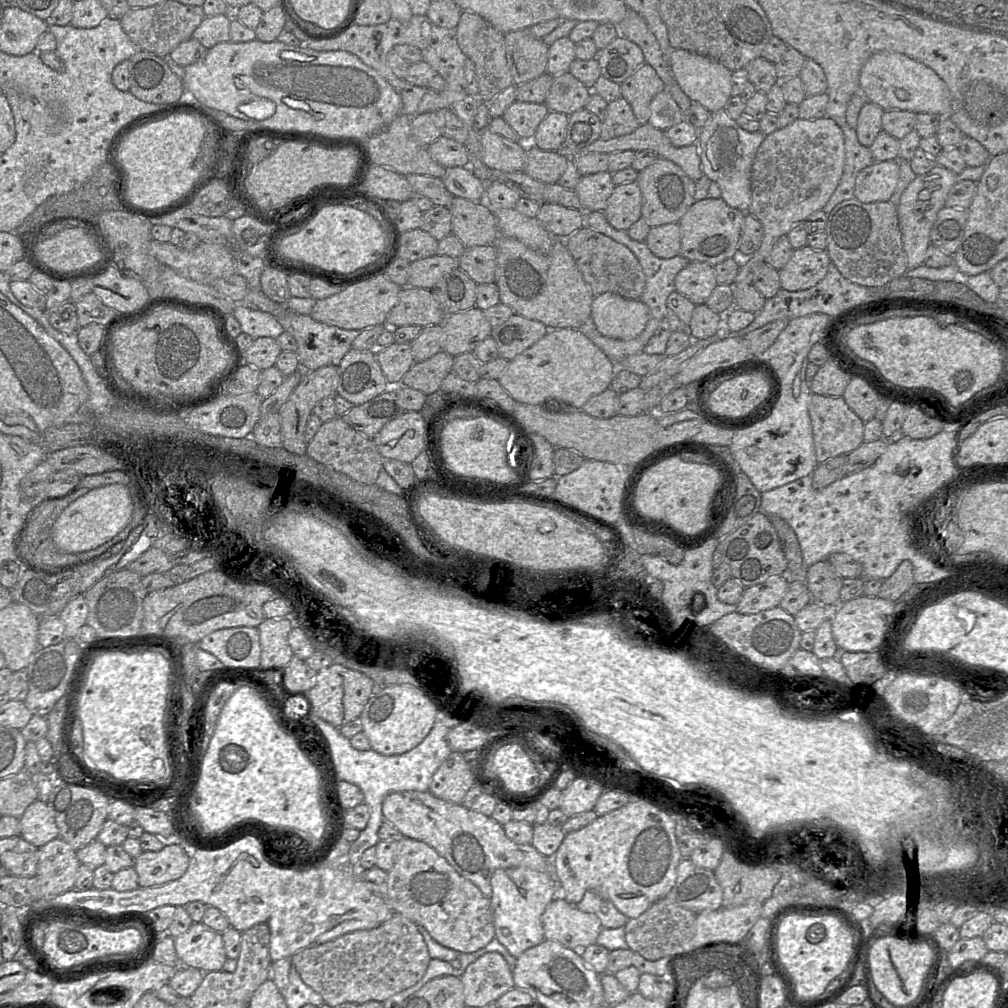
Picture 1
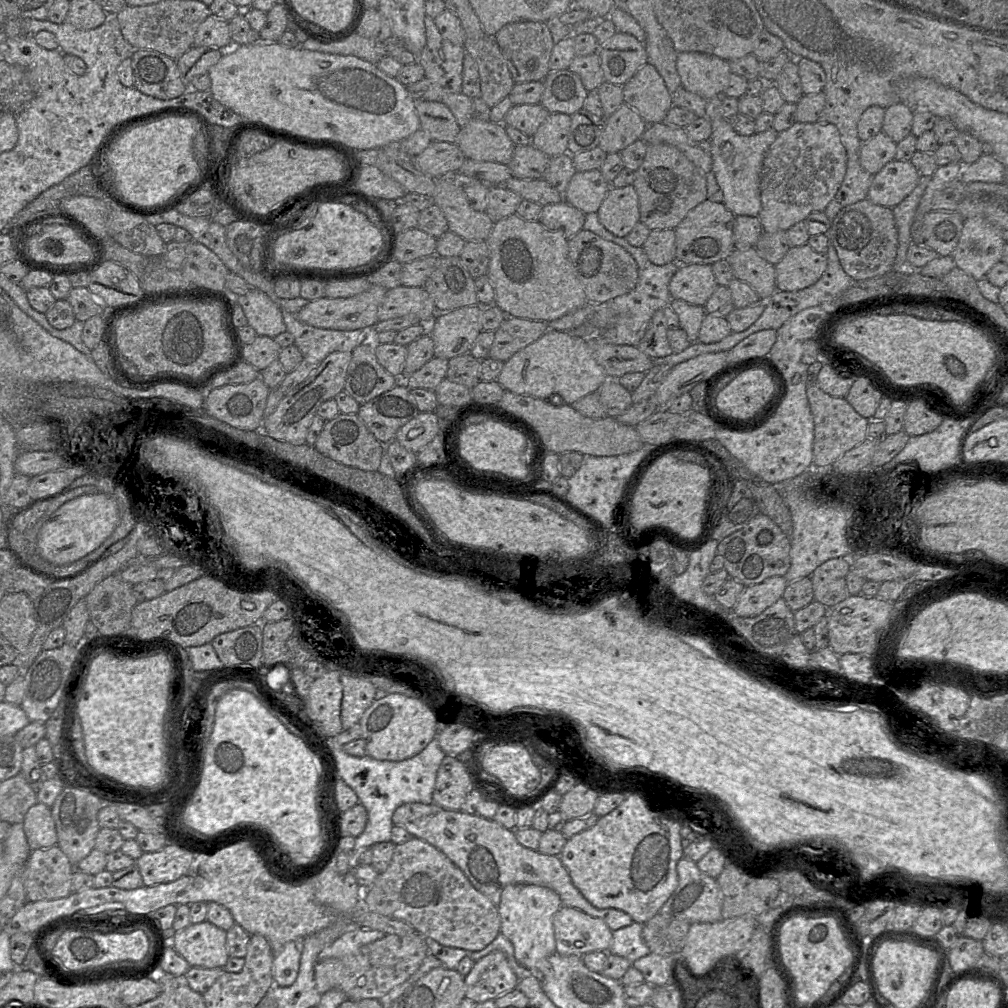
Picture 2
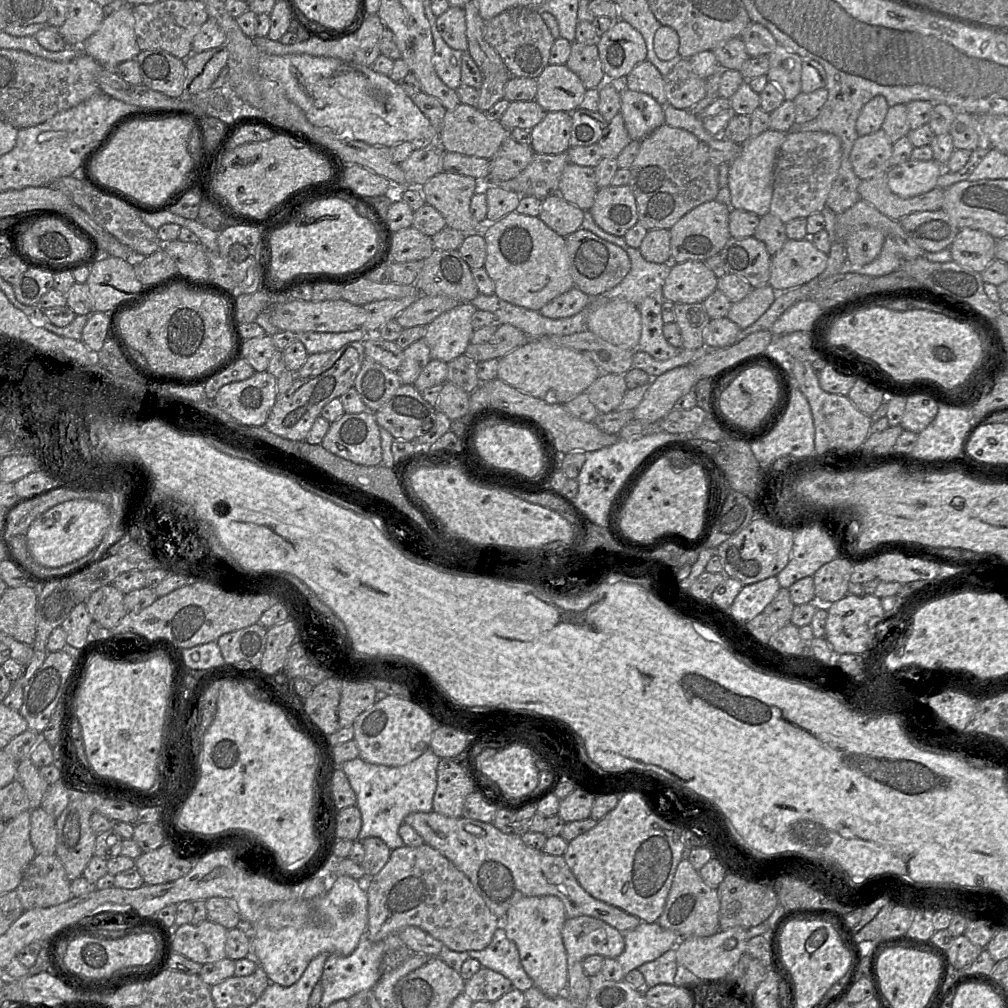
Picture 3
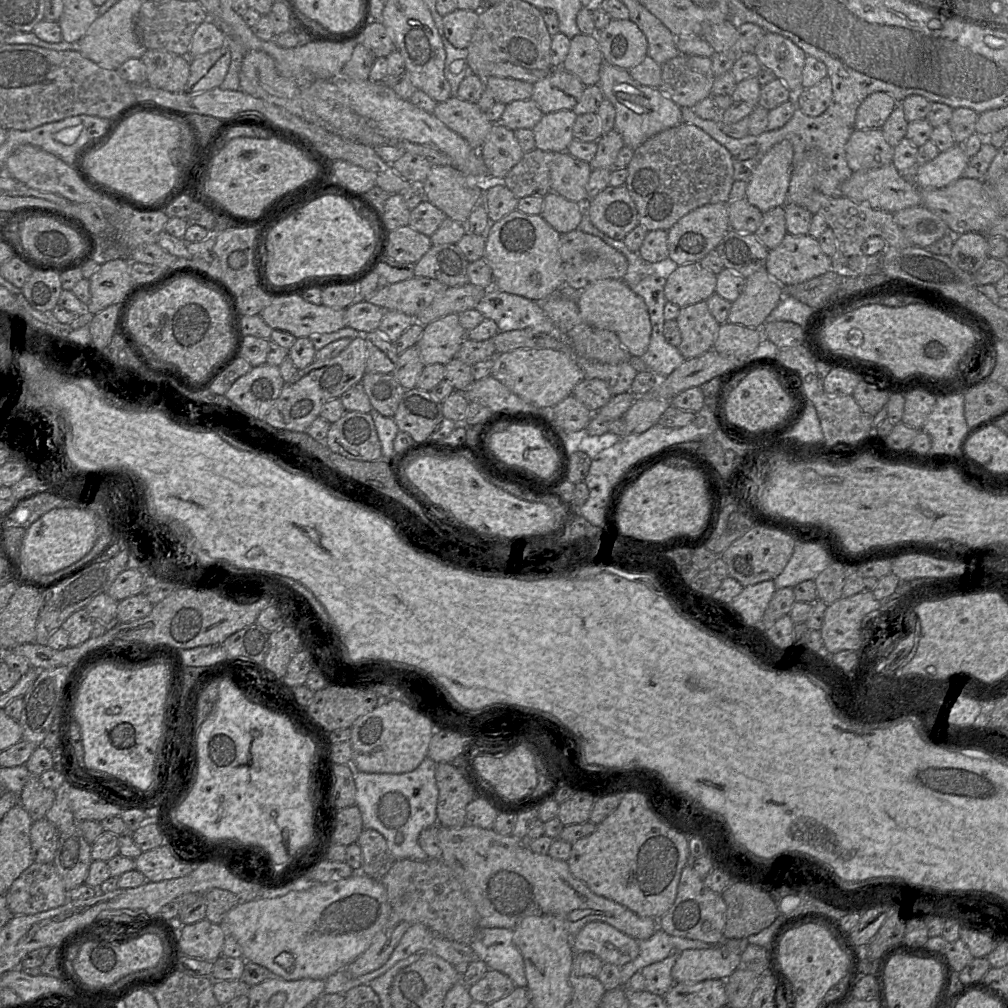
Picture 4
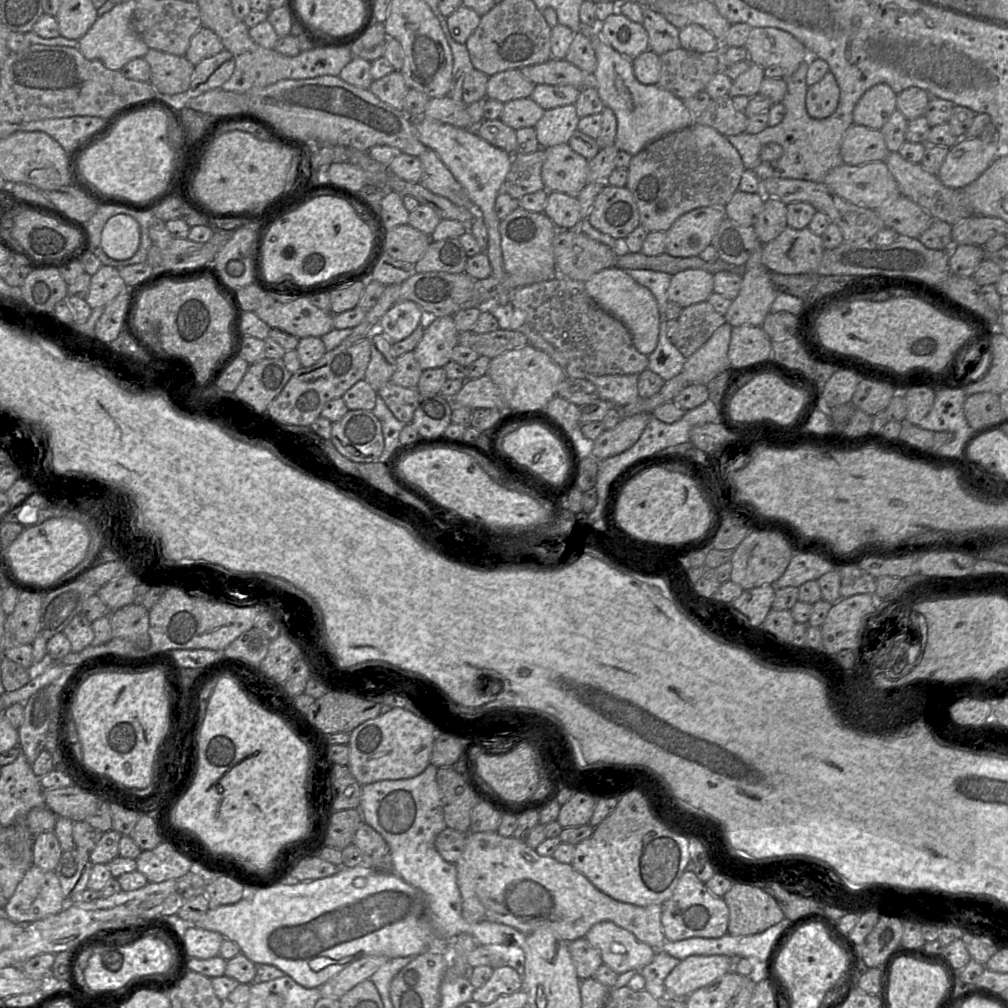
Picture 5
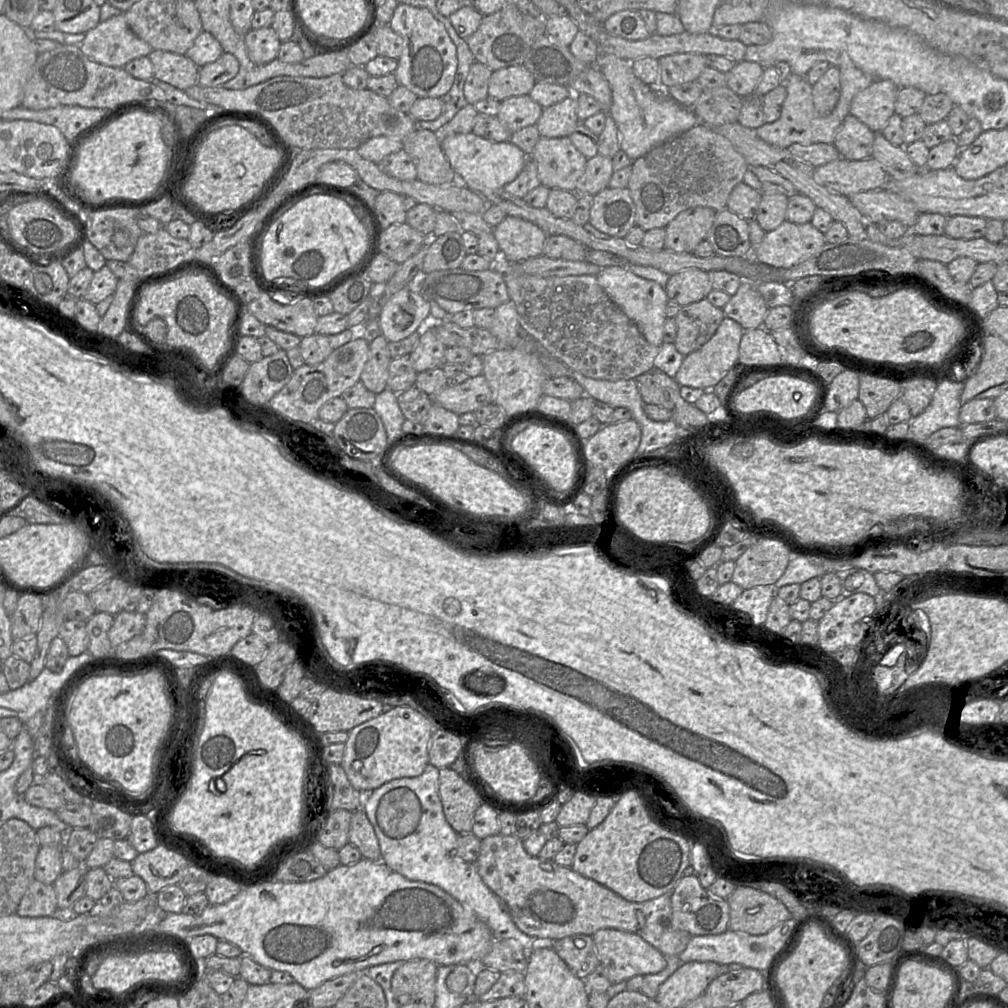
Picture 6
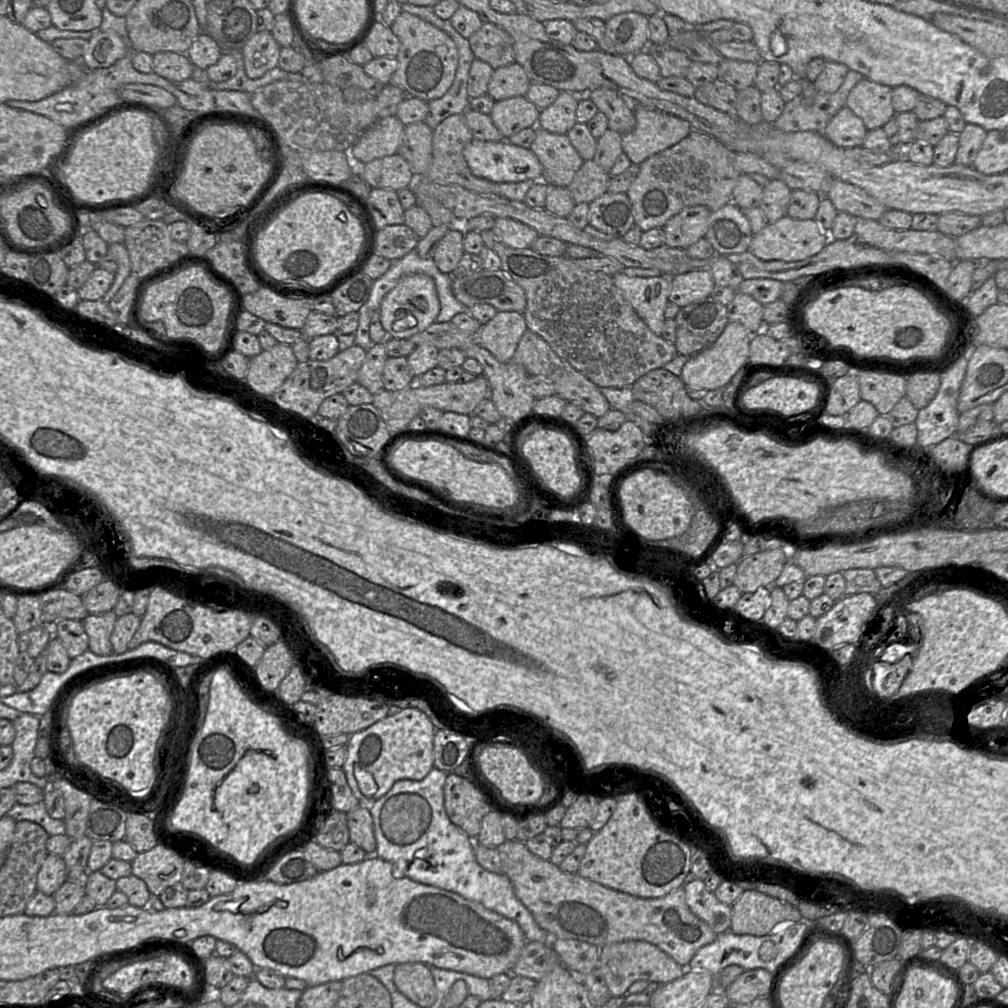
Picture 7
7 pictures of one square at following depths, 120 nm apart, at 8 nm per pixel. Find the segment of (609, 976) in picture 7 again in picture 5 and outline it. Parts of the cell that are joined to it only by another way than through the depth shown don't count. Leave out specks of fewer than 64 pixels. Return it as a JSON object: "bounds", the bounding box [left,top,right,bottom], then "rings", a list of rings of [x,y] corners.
{"bounds":[585,921,655,974],"rings":[[[611,921],[596,923],[588,930],[585,938],[600,952],[603,963],[617,974],[629,970],[640,971],[655,955],[654,948]]]}

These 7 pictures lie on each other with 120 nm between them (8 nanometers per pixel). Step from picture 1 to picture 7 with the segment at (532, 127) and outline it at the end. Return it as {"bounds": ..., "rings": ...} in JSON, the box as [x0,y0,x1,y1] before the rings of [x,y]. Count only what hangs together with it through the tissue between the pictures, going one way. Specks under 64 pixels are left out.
{"bounds":[490,96,541,140],"rings":[[[517,96],[495,102],[490,117],[508,140],[521,130],[538,125],[541,110],[526,96]]]}

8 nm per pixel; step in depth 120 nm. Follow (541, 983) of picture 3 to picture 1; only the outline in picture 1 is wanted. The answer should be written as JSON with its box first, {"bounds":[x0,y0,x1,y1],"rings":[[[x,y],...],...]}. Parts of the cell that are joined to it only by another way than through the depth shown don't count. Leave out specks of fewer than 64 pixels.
{"bounds":[490,867,559,958],"rings":[[[527,867],[497,869],[493,872],[491,879],[490,879],[490,883],[492,887],[490,905],[492,909],[492,916],[493,916],[493,922],[494,922],[495,938],[510,952],[510,954],[513,957],[518,958],[527,949],[537,946],[538,944],[542,943],[545,940],[544,931],[543,931],[543,927],[541,923],[541,916],[546,906],[559,894],[559,884],[557,883],[557,880],[553,875],[553,867],[552,867],[552,873],[541,873],[539,871],[529,869]]]}

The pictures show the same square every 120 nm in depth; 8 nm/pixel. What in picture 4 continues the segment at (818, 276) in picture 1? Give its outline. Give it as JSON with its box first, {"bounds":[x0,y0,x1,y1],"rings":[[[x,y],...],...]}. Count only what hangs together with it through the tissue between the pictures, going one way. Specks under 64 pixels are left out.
{"bounds":[766,234,835,286],"rings":[[[786,234],[782,242],[768,252],[766,271],[782,286],[791,286],[806,282],[835,268],[835,259],[825,255],[818,240],[809,235],[794,236]]]}

